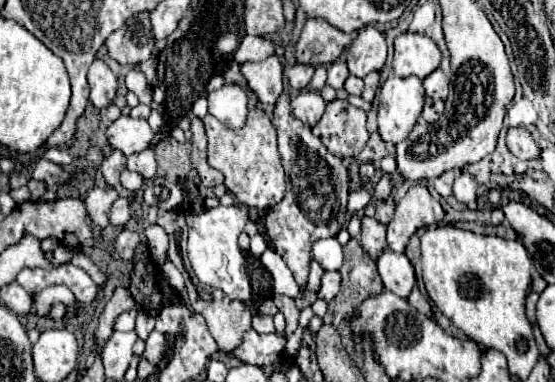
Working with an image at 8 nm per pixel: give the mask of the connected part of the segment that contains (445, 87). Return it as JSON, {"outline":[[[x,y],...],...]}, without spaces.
{"outline":[[[437,68],[429,76],[423,78],[423,86],[425,86],[425,94],[429,98],[445,100],[447,92],[449,92],[449,78],[445,76],[445,72],[441,68]]]}

